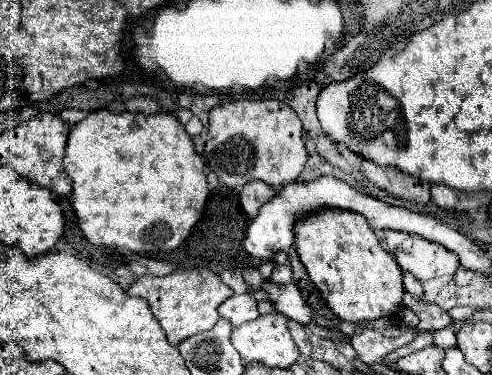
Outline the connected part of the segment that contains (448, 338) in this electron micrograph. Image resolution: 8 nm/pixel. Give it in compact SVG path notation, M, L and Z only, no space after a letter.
M450 323L446 329L434 331L434 345L444 347L444 349L456 345L456 335L454 335L454 327L452 327L452 323Z

